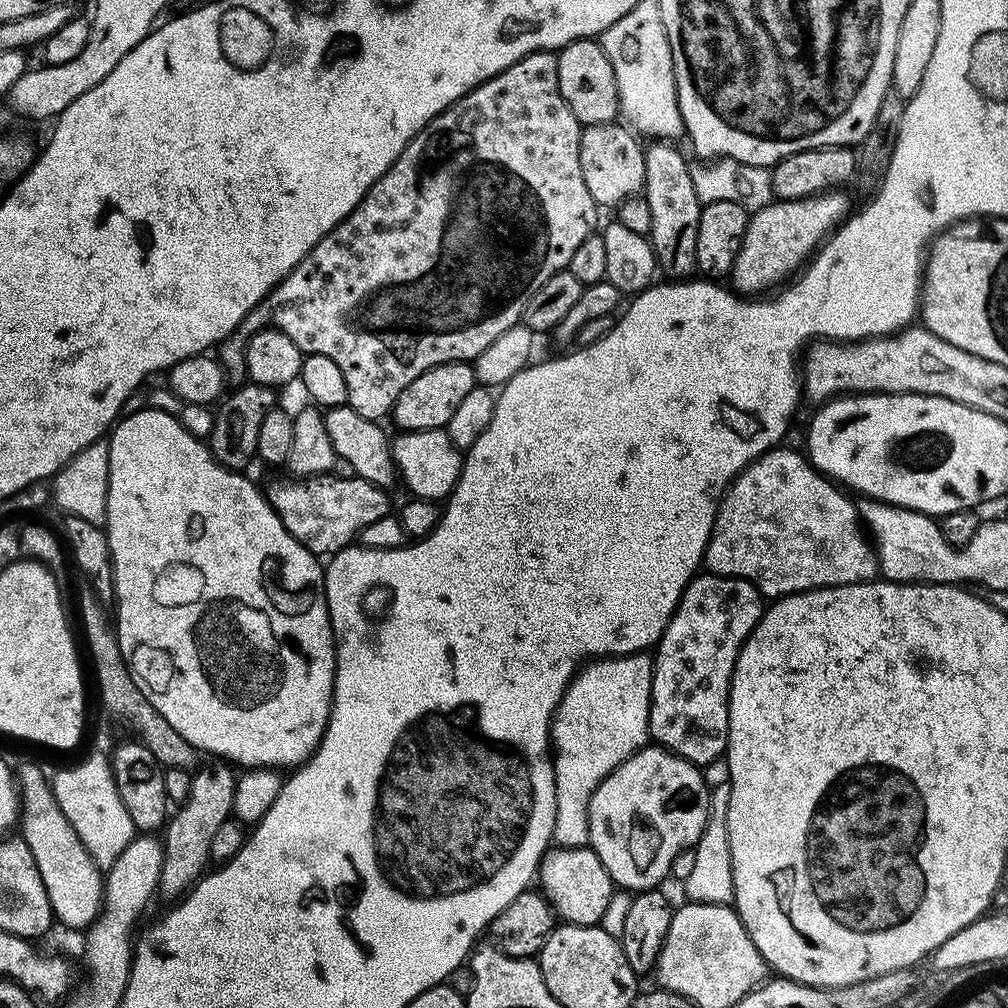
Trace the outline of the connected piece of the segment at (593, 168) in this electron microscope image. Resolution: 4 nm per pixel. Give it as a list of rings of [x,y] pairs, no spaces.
[[[616,122],[590,124],[580,134],[580,165],[586,190],[598,206],[619,205],[644,187],[644,153],[641,141],[627,127]]]

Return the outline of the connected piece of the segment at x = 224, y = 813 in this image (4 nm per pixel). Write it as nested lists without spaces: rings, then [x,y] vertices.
[[[212,762],[209,768],[199,767],[193,775],[190,794],[177,807],[180,809],[171,813],[163,829],[164,861],[158,892],[168,902],[176,902],[187,896],[209,867],[207,864],[210,864],[212,855],[210,842],[214,842],[214,833],[218,831],[218,826],[222,826],[222,822],[233,815],[232,803],[238,776],[231,770],[224,762]]]

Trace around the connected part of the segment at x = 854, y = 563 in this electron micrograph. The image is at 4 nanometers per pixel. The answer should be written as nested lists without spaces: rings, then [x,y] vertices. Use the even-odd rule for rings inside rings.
[[[769,450],[763,456],[753,460],[731,481],[730,487],[727,489],[729,492],[725,494],[724,501],[721,499],[718,504],[716,523],[712,525],[712,536],[709,537],[707,546],[704,547],[703,567],[713,576],[736,576],[740,580],[749,580],[764,598],[789,596],[795,592],[805,592],[811,588],[837,588],[843,584],[864,584],[868,580],[877,579],[877,555],[875,551],[870,550],[869,541],[864,541],[864,536],[860,533],[862,521],[858,515],[857,505],[853,501],[848,501],[839,492],[841,489],[831,479],[821,475],[795,451],[776,451]]]

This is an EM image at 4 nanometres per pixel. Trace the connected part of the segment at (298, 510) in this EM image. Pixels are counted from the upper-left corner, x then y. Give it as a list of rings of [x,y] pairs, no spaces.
[[[335,474],[314,475],[305,482],[300,478],[285,478],[276,480],[266,488],[268,505],[278,514],[282,526],[293,536],[307,552],[317,558],[328,558],[344,548],[349,547],[359,537],[360,529],[370,523],[378,522],[383,516],[389,515],[388,495],[385,489],[371,484],[368,480],[361,480],[359,476],[349,475],[349,480],[339,480]]]

